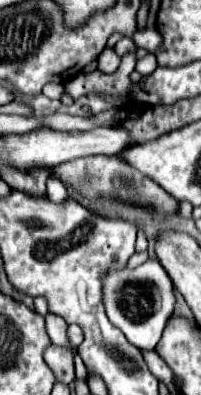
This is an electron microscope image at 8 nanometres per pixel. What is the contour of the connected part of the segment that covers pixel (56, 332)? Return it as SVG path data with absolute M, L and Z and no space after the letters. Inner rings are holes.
M48 313L46 315L46 331L48 331L48 335L50 335L54 345L60 345L60 347L70 349L72 353L78 353L76 347L68 339L68 333L66 333L68 331L68 323L62 317L58 317L54 313Z

